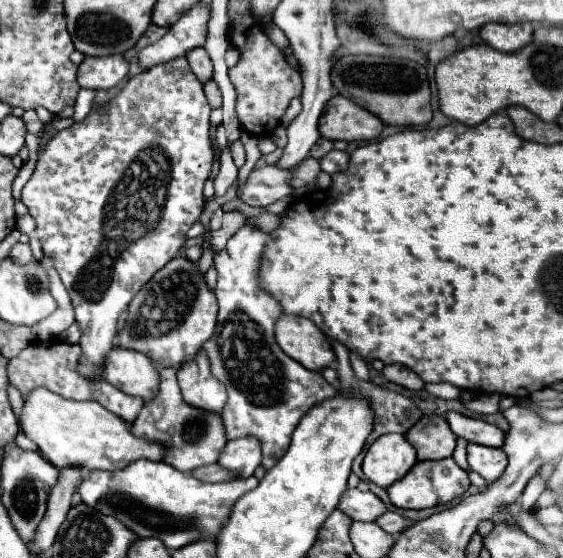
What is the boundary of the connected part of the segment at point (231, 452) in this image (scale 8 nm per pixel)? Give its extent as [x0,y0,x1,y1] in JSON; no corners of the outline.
[219,437,261,477]

